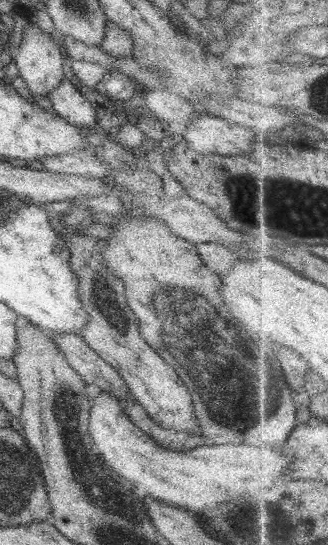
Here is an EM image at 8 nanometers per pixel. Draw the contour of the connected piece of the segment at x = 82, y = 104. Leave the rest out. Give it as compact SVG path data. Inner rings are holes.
M65 78L46 94L54 113L79 129L97 128L96 114L90 102Z

